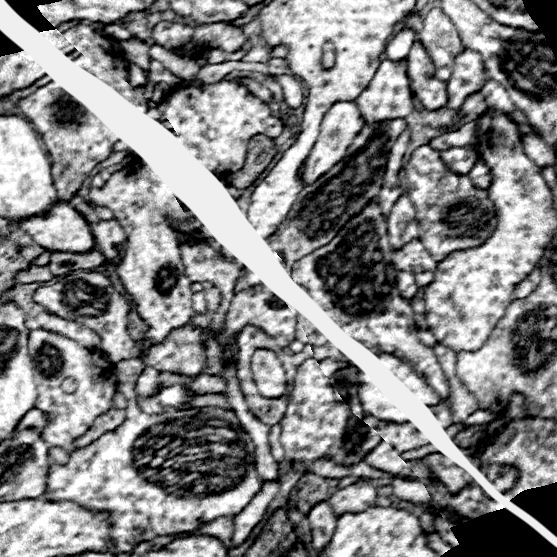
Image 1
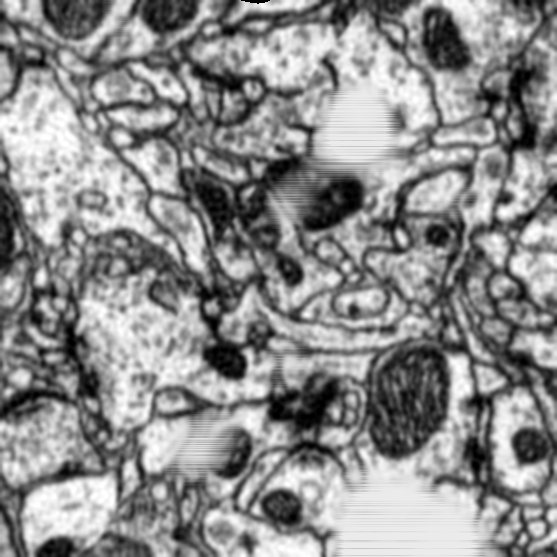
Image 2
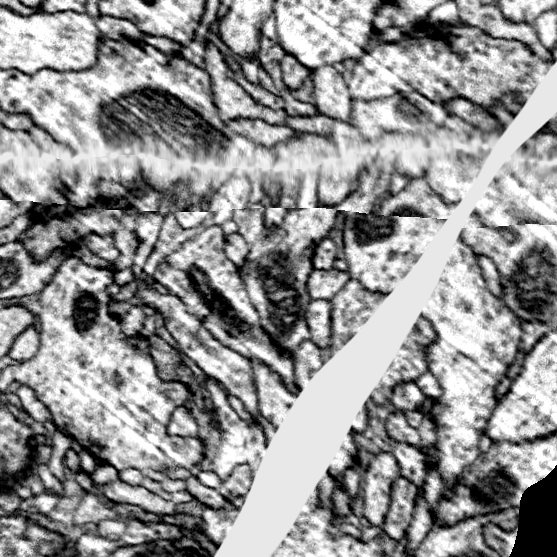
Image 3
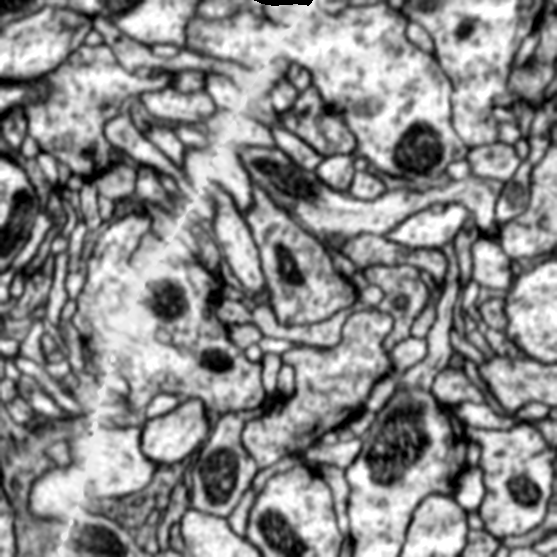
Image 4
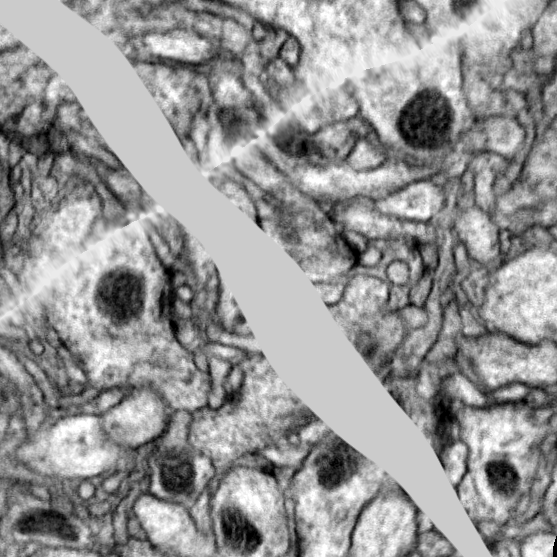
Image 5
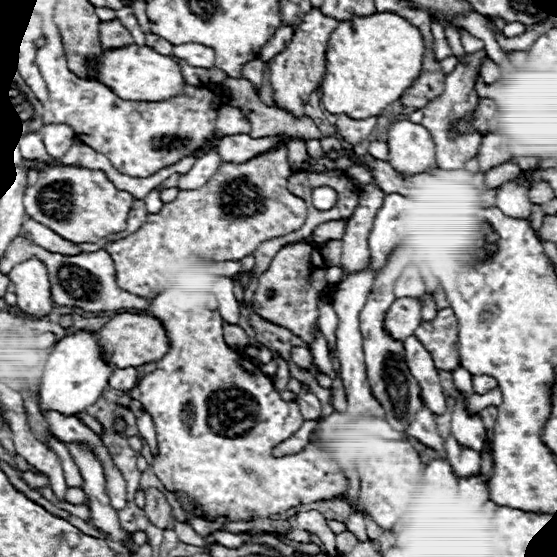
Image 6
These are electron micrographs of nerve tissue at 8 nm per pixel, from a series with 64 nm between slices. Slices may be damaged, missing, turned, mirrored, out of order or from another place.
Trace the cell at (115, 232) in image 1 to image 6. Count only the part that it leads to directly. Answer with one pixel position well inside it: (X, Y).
(123, 378)

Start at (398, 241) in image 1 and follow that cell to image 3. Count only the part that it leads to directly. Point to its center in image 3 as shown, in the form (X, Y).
(318, 317)

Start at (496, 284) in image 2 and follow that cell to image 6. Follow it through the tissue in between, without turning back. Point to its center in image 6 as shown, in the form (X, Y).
(352, 131)

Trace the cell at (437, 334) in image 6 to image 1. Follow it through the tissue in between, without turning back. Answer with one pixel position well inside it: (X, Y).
(451, 216)

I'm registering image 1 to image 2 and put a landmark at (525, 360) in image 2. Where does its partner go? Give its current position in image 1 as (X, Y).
(255, 556)

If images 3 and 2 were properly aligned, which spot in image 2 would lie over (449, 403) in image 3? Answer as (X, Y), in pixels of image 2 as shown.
(240, 71)

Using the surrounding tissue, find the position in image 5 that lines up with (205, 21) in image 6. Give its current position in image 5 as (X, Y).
(489, 469)

